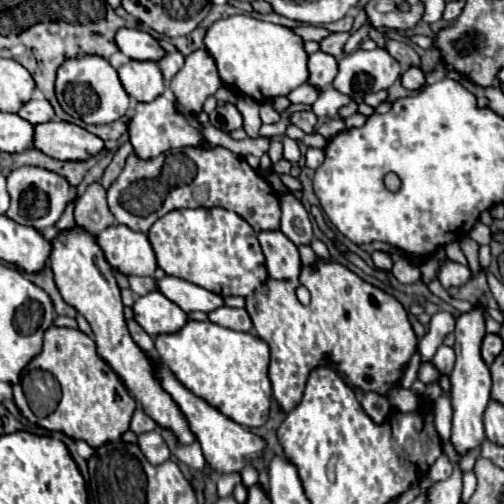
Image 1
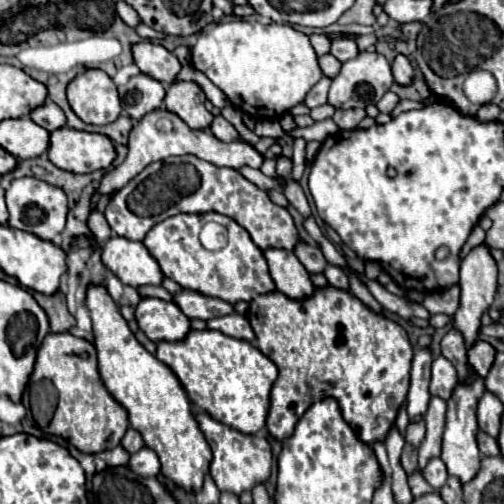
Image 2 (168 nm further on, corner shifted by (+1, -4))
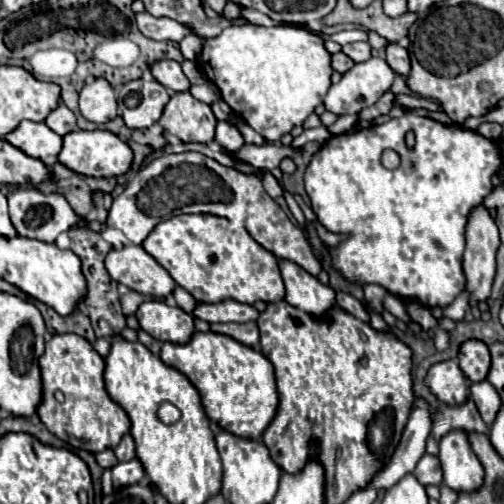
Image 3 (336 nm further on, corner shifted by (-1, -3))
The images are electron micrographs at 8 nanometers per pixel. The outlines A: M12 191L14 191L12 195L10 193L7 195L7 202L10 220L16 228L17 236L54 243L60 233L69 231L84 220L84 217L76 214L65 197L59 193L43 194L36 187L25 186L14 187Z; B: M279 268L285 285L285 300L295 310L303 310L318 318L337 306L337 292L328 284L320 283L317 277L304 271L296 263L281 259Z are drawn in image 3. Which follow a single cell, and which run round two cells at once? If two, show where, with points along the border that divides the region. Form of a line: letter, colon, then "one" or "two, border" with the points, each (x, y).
A: one
B: one

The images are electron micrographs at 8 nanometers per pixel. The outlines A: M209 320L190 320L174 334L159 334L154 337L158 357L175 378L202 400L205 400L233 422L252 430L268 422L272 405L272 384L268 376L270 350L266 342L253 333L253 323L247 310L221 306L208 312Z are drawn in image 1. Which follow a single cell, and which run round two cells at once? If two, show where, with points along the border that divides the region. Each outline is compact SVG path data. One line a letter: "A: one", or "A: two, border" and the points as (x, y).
A: two, border (209, 321), (231, 329), (252, 332)

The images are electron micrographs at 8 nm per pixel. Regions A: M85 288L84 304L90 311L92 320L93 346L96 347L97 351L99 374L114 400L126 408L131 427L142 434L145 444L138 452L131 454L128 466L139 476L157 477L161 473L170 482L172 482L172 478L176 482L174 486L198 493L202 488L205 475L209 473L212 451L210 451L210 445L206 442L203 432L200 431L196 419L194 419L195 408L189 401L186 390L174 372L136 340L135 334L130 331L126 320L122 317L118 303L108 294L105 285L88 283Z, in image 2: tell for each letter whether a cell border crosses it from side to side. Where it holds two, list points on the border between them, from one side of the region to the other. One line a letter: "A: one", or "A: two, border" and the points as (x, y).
A: two, border (145, 445), (157, 455), (161, 472)

